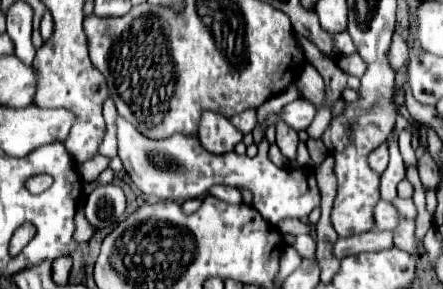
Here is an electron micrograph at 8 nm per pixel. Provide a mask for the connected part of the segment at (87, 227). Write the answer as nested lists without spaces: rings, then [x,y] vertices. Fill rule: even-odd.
[[[79,208],[77,214],[75,214],[75,234],[73,234],[73,238],[79,244],[83,244],[83,242],[89,242],[93,236],[95,236],[95,228],[87,222],[83,208]]]

